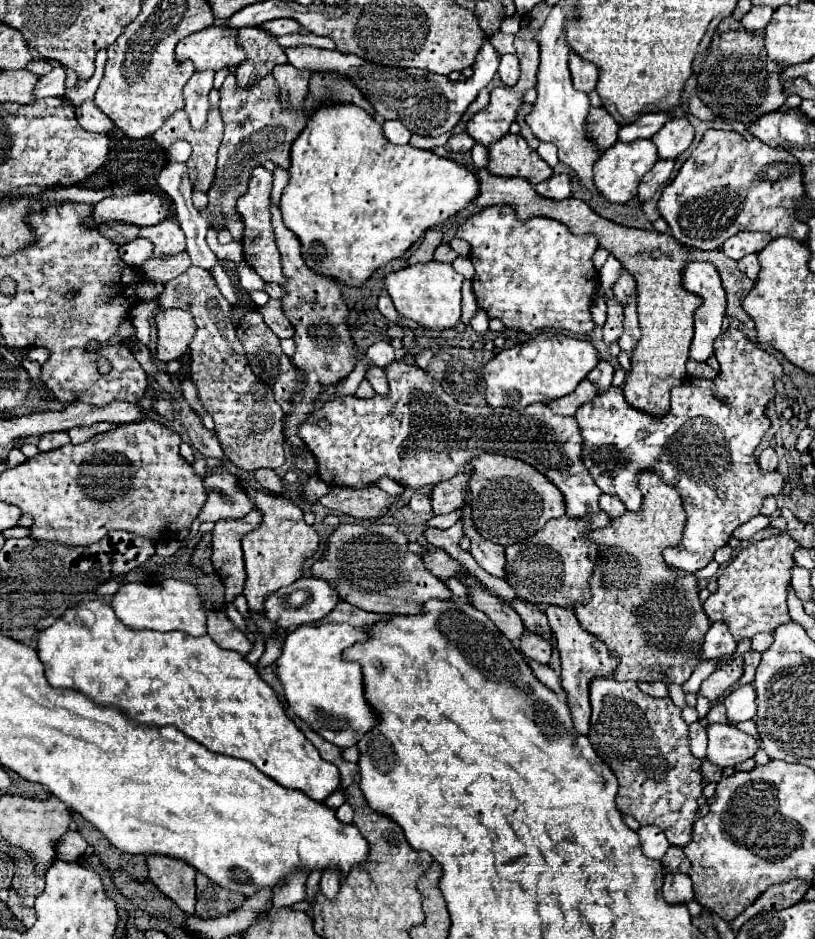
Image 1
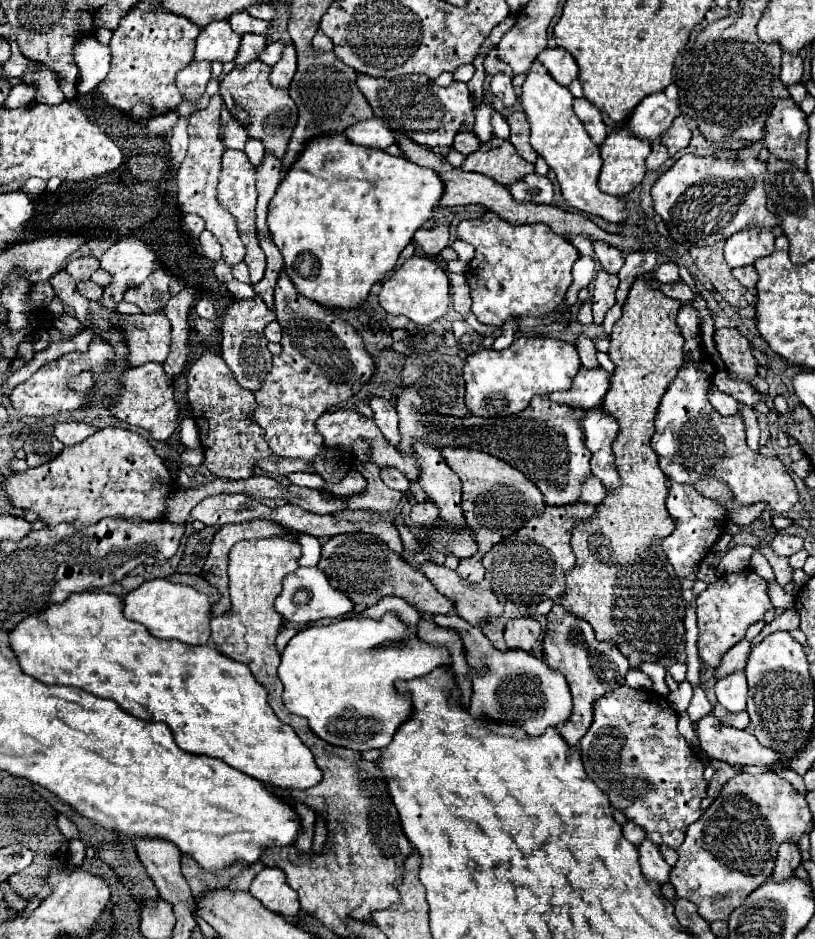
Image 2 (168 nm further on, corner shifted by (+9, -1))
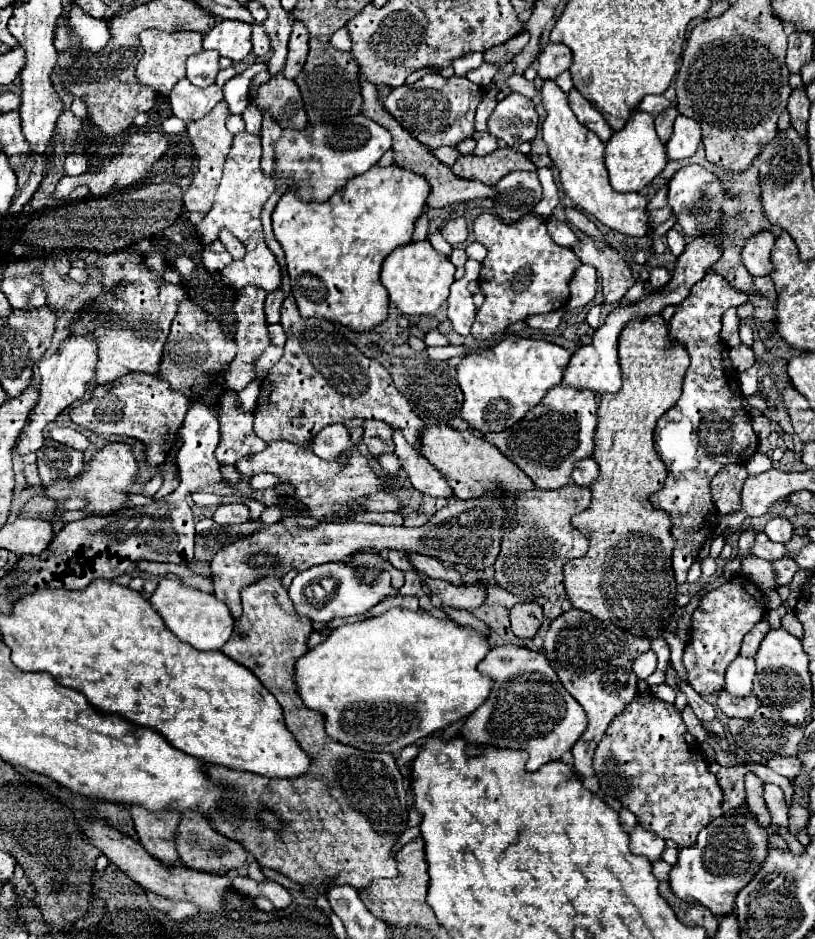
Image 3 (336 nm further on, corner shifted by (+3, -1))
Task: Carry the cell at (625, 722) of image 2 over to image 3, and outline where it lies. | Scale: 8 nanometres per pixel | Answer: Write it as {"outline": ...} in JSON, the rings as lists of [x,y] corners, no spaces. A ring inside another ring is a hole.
{"outline":[[[644,692],[644,698],[642,698],[642,694],[638,694],[638,696],[624,708],[624,712],[618,714],[616,720],[612,720],[612,724],[610,724],[608,730],[606,730],[606,736],[602,738],[602,742],[598,744],[598,748],[596,748],[596,752],[594,752],[594,770],[596,770],[596,774],[598,774],[602,794],[616,798],[624,808],[628,808],[628,810],[632,810],[632,812],[636,814],[638,824],[640,824],[642,828],[654,832],[656,836],[660,836],[660,838],[664,838],[664,840],[674,840],[674,842],[678,844],[678,848],[696,844],[698,832],[700,832],[702,828],[706,828],[714,818],[724,816],[724,812],[722,812],[722,808],[720,808],[720,806],[722,806],[722,788],[720,788],[716,776],[708,770],[708,762],[706,762],[706,758],[704,758],[702,750],[700,750],[700,744],[698,744],[698,748],[694,750],[694,746],[692,746],[688,740],[690,740],[688,730],[686,730],[682,718],[680,718],[680,714],[674,710],[674,704],[668,704],[668,702],[660,700],[660,698],[656,698],[656,696],[648,694],[648,692]]]}

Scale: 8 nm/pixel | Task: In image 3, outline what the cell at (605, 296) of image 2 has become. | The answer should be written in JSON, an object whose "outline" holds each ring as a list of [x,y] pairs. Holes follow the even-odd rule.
{"outline":[[[580,236],[572,246],[582,264],[590,264],[600,272],[604,304],[616,304],[634,286],[634,276],[622,256],[602,240]]]}

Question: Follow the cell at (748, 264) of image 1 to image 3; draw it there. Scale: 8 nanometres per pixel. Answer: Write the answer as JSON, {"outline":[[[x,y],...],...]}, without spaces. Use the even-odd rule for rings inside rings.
{"outline":[[[762,276],[762,278],[754,278],[754,284],[756,284],[756,288],[760,290],[760,294],[762,294],[764,298],[768,298],[768,300],[776,302],[778,294],[776,294],[776,290],[774,290],[774,282],[772,282],[772,278],[770,278],[770,276]]]}

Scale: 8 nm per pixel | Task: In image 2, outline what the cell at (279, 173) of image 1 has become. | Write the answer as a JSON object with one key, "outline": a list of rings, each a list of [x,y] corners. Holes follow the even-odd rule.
{"outline":[[[248,140],[248,144],[246,144],[246,150],[244,150],[246,154],[248,154],[248,158],[250,158],[250,162],[258,168],[258,164],[262,164],[262,156],[266,154],[264,152],[264,146],[262,146],[262,142],[258,142],[258,140]]]}

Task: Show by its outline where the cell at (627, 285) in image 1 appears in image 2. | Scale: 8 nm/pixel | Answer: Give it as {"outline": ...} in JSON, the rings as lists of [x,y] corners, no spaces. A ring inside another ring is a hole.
{"outline":[[[594,240],[594,252],[596,252],[596,258],[598,258],[600,266],[602,266],[606,272],[618,274],[618,270],[620,270],[622,264],[624,264],[624,256],[620,254],[620,250],[610,248],[610,246],[604,244],[604,242]]]}

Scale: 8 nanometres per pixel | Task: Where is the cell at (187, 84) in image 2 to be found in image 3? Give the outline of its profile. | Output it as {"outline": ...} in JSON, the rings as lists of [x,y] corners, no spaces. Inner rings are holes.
{"outline":[[[202,50],[200,54],[192,54],[186,62],[186,68],[188,68],[186,78],[194,86],[200,86],[200,88],[210,86],[212,82],[216,82],[216,74],[220,70],[218,58],[220,54],[216,50]]]}

